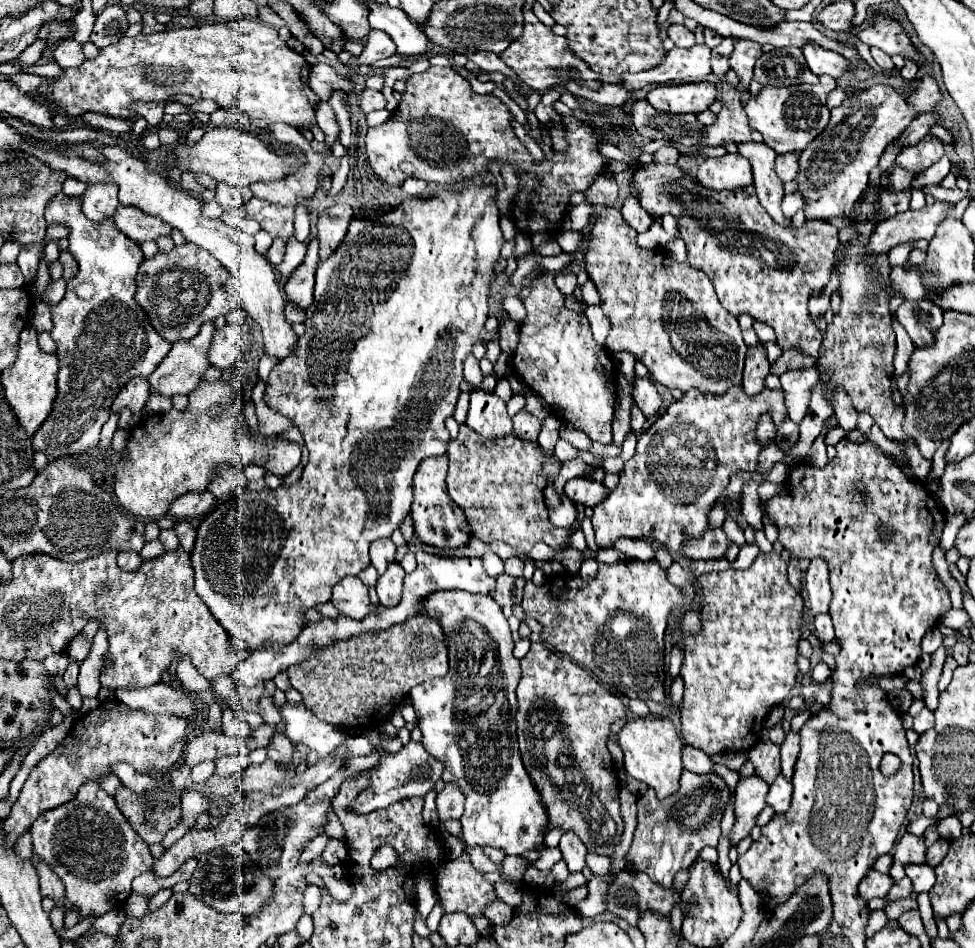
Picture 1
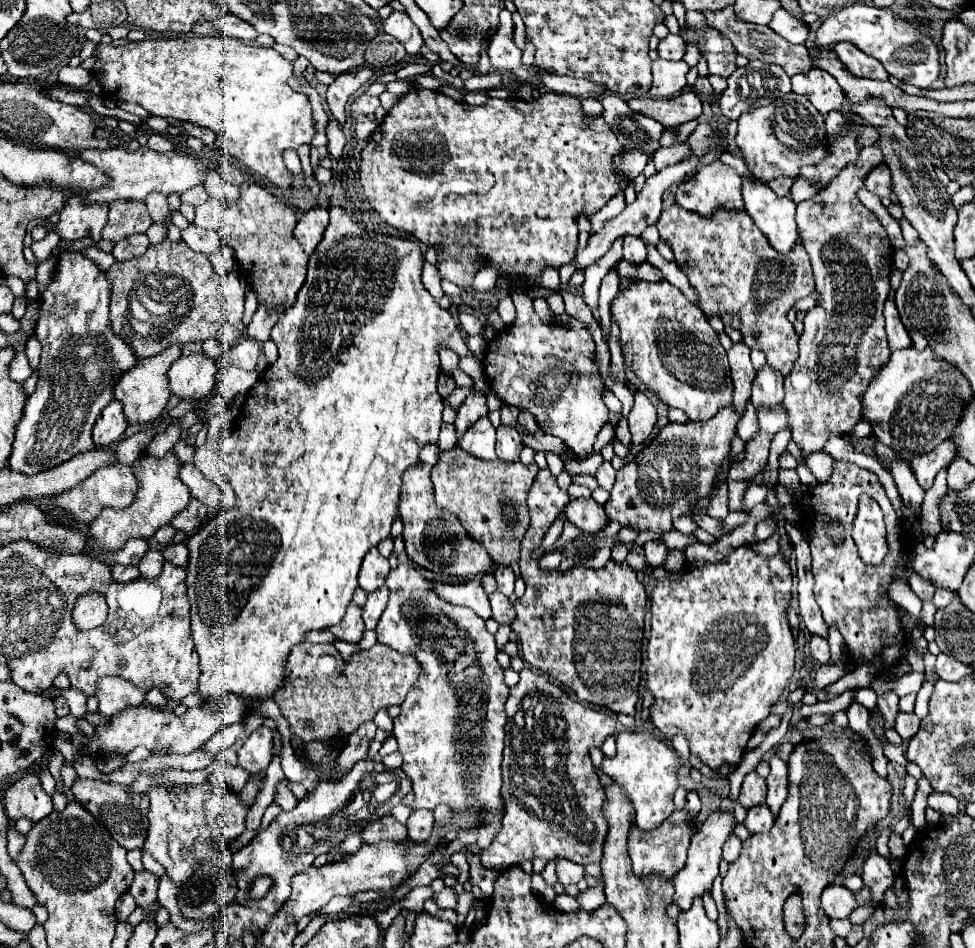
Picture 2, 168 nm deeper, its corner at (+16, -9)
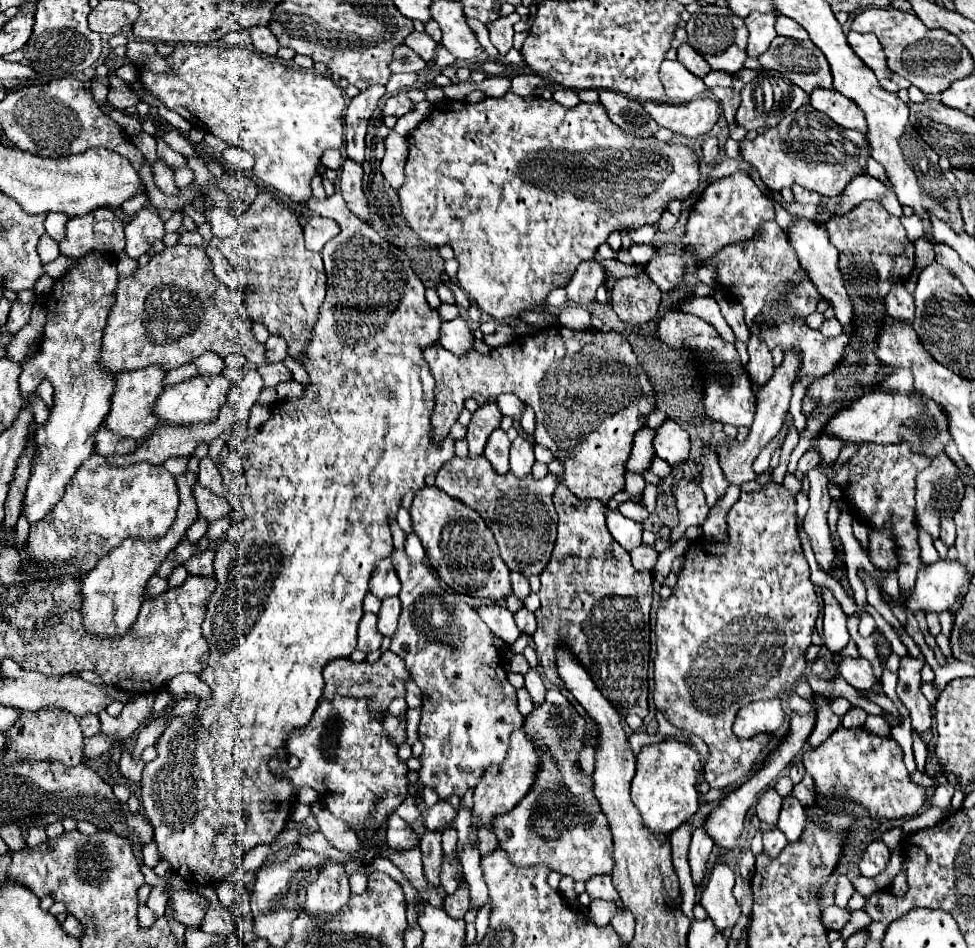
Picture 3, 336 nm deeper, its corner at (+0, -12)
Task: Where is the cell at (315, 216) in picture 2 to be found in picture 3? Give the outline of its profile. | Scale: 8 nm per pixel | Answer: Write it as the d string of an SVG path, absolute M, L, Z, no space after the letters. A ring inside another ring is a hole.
M314 217L304 225L304 241L310 251L322 251L322 247L340 233L340 225L328 217Z

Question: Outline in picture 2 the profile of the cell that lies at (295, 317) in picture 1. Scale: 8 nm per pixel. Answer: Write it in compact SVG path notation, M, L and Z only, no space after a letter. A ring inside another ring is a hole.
M242 336L242 340L240 340L240 344L236 344L232 350L230 350L230 354L228 354L228 362L232 362L232 364L236 364L236 366L240 366L240 368L244 368L244 370L254 370L256 368L256 356L258 356L258 348L260 348L260 344L258 342L254 342L252 338L248 338L248 336Z

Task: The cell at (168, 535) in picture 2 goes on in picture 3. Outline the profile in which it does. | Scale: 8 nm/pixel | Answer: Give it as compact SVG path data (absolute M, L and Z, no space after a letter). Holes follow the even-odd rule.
M198 517L198 521L186 531L186 539L188 539L190 543L194 543L194 541L198 541L200 537L206 535L206 529L208 529L208 523L204 523L202 517Z

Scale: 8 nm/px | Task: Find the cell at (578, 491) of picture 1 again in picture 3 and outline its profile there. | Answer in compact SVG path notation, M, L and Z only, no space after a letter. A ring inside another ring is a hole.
M606 509L606 527L626 551L632 551L642 543L642 523L636 523L618 511Z

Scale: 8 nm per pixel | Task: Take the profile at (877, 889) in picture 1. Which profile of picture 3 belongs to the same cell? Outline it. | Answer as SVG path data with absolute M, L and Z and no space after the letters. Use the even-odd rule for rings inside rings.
M830 905L822 911L822 917L824 917L824 925L826 929L842 929L850 917L852 917L852 911L846 909L846 907L838 907L838 905Z

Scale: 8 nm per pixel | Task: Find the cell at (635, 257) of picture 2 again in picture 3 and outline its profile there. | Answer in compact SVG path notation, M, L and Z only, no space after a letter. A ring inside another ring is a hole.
M658 253L646 263L646 273L666 293L666 291L672 291L674 285L680 283L682 265L684 261L678 255Z

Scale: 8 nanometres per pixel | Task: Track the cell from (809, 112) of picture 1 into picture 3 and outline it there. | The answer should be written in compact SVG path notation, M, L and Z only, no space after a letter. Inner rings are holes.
M810 103L802 105L794 113L784 115L776 127L766 127L756 139L742 141L740 149L744 159L758 169L762 181L772 191L798 183L824 197L836 197L842 193L850 179L862 173L868 161L864 137L856 131L840 129L830 119L826 121L826 117L812 109Z

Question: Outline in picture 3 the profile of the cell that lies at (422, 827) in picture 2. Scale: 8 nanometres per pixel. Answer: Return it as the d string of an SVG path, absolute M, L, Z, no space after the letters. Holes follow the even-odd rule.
M426 831L420 839L420 851L422 851L422 861L424 861L424 875L432 885L440 885L438 881L438 867L442 859L442 835L440 831Z

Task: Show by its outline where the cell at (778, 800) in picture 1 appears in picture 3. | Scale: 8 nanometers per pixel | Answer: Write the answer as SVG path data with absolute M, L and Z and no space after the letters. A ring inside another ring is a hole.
M774 827L770 831L764 831L764 853L768 853L770 857L776 857L786 847L786 843L788 841L778 827Z

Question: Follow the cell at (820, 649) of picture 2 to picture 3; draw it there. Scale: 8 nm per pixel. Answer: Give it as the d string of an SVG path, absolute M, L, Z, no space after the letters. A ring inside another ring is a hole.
M842 657L838 661L838 669L840 669L840 675L856 689L870 689L872 685L878 683L868 659L864 659L864 657L858 657L858 659Z

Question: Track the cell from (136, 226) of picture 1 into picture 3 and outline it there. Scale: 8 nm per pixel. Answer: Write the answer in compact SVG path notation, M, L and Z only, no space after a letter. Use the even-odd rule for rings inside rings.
M142 207L134 213L132 221L124 227L126 233L126 253L132 259L138 259L144 255L154 239L164 237L164 221L160 219L158 211L154 207Z

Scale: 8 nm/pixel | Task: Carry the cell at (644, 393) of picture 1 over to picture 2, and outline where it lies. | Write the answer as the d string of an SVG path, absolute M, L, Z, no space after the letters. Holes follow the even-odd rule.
M636 392L634 394L634 408L628 414L628 426L632 432L632 446L640 446L646 440L650 440L656 422L658 422L656 408L642 392Z

